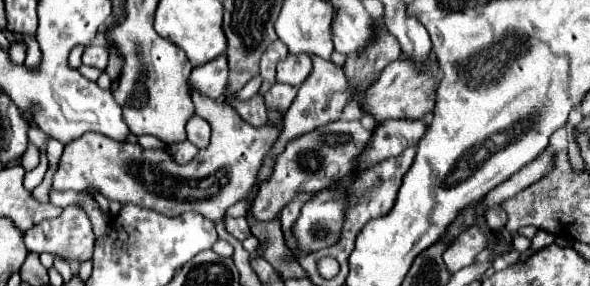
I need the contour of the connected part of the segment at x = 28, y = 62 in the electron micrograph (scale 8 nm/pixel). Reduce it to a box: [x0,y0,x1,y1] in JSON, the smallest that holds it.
[22,34,41,69]

